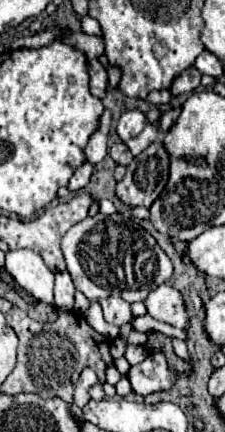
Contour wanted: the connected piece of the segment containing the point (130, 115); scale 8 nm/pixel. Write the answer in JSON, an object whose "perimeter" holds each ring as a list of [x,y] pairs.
{"perimeter":[[[127,110],[117,122],[117,134],[123,142],[127,142],[129,138],[135,138],[145,128],[145,124],[147,120],[141,110]]]}

